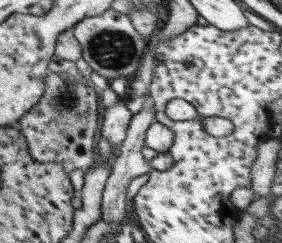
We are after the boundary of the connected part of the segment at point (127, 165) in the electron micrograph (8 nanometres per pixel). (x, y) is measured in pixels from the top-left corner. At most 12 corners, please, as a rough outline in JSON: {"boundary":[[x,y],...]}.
{"boundary":[[154,106],[134,114],[113,159],[102,220],[122,226],[128,184],[152,170],[142,155]]}

